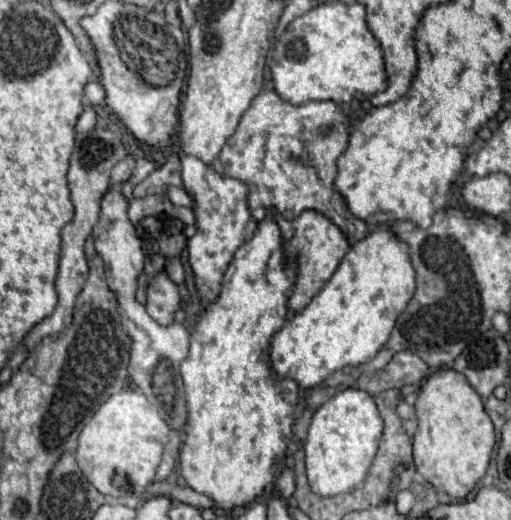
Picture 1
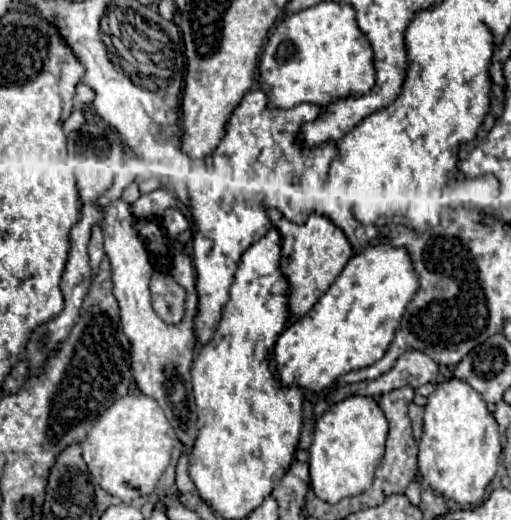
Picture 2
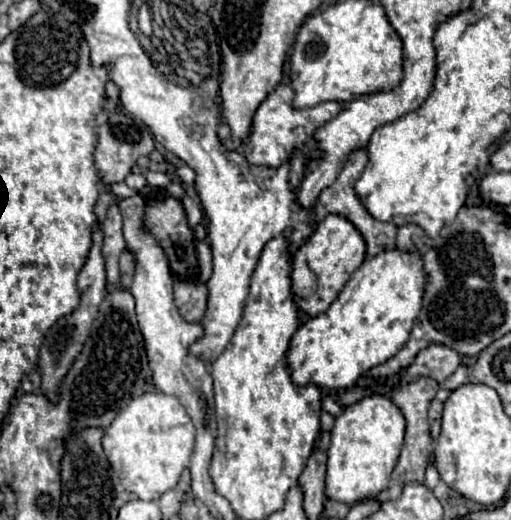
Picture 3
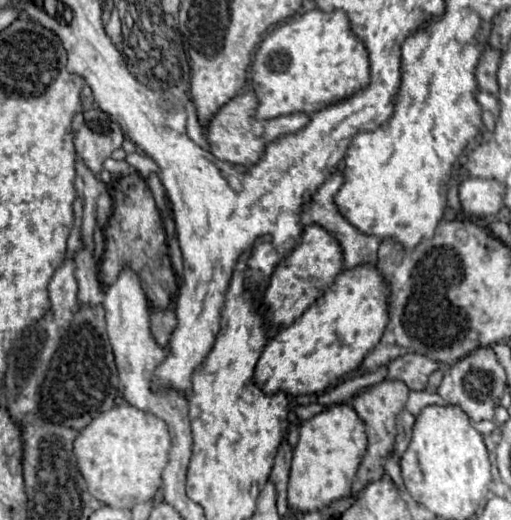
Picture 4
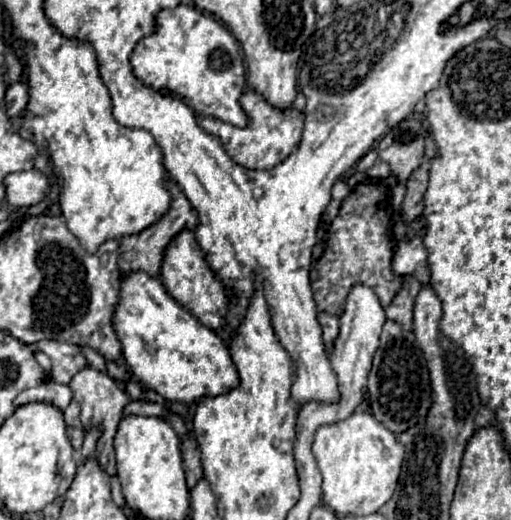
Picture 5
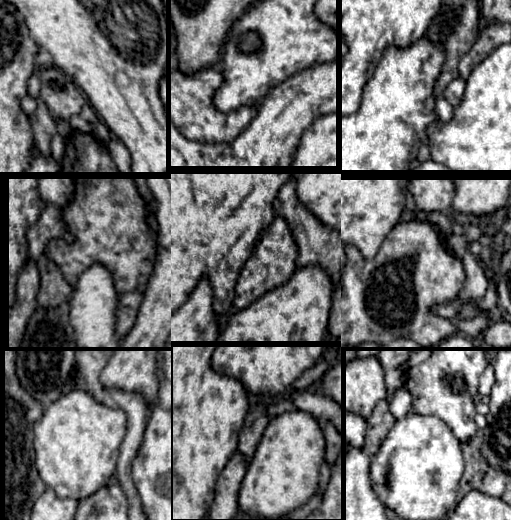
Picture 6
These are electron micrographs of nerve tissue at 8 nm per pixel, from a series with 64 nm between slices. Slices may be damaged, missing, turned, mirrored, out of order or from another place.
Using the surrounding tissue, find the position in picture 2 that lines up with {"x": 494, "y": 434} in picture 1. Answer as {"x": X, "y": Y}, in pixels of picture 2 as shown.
{"x": 501, "y": 434}

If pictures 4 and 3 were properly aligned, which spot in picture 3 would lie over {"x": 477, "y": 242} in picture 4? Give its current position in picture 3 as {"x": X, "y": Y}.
{"x": 498, "y": 232}

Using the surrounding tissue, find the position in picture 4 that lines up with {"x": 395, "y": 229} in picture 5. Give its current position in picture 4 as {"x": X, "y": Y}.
{"x": 100, "y": 212}

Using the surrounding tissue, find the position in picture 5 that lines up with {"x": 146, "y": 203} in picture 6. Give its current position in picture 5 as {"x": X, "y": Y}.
{"x": 328, "y": 225}

